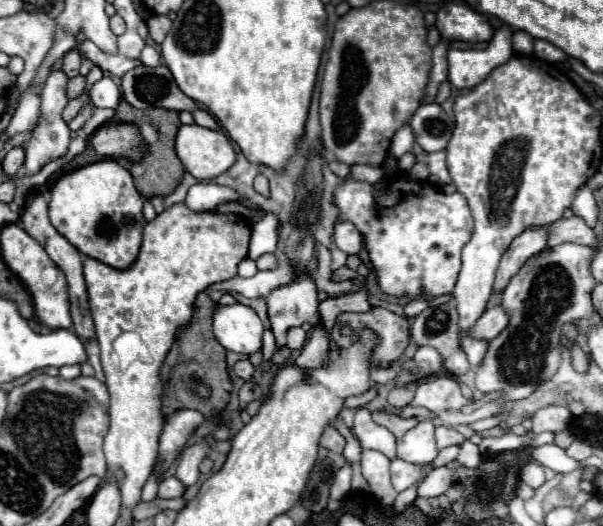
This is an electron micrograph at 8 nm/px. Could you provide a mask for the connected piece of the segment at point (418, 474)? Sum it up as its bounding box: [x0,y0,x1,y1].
[392,459,430,491]

